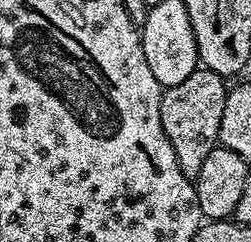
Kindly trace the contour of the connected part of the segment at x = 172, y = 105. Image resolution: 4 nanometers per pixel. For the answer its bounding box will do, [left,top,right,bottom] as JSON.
[159,67,227,179]

